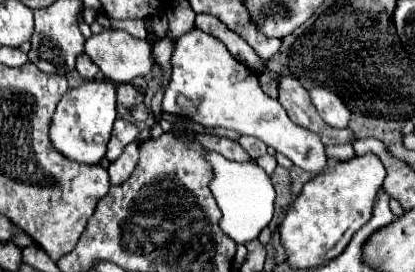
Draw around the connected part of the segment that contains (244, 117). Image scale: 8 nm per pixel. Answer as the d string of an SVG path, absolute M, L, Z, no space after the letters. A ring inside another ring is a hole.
M193 27L175 39L171 65L173 75L163 97L165 113L187 117L203 127L225 127L241 135L257 137L267 147L287 155L297 167L309 173L321 173L327 167L327 155L321 139L315 133L295 125L287 117L285 109L277 103L277 99L271 99L263 93L257 81L257 73L239 63L217 37ZM179 95L189 99L191 105L181 107L177 103Z

